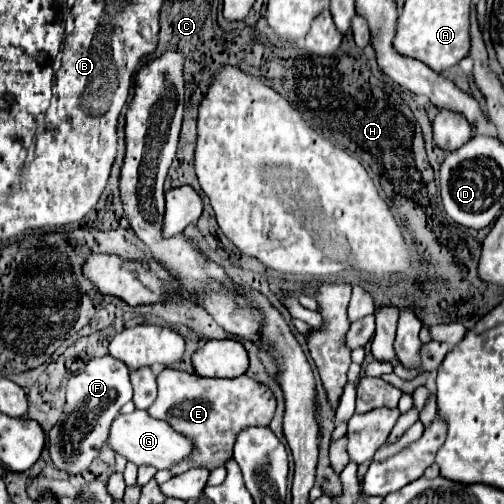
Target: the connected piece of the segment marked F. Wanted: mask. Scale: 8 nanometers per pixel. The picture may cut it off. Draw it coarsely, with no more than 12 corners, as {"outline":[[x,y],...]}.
{"outline":[[92,358],[48,432],[52,464],[84,472],[130,400],[128,366]]}

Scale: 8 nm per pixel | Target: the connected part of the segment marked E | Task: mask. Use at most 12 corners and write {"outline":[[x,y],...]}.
{"outline":[[164,368],[152,418],[194,440],[174,474],[232,456],[236,432],[268,426],[272,392],[248,376]]}

